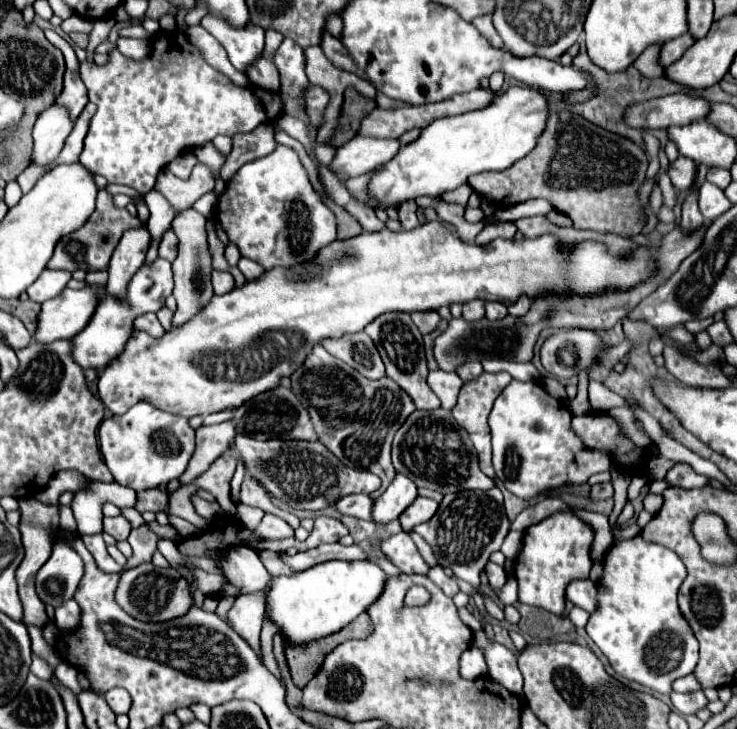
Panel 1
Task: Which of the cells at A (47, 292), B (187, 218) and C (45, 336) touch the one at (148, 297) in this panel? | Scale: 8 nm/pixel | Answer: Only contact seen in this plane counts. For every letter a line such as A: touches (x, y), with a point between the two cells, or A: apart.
A: apart
B: touches (173, 278)
C: touches (91, 318)

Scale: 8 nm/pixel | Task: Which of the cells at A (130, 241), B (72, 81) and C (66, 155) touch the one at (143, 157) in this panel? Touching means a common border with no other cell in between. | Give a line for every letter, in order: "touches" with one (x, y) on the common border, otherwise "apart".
A: apart
B: touches (83, 83)
C: touches (88, 128)

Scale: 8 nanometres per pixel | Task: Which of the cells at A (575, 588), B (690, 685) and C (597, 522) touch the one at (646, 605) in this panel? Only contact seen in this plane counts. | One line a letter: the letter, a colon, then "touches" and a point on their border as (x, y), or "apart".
A: touches (596, 599)
B: touches (678, 678)
C: touches (607, 551)

